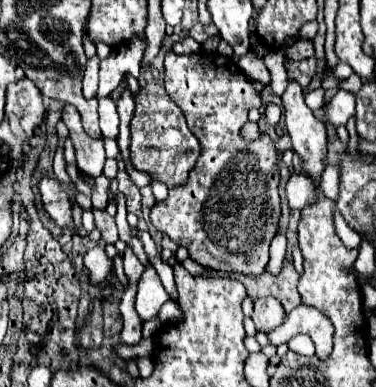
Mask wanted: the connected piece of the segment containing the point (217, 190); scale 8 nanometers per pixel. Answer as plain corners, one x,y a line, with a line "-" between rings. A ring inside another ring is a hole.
168,52
164,60
164,88
176,106
184,112
188,128
202,144
202,154
196,168
190,172
188,184
170,190
168,198
154,204
150,210
150,222
156,230
166,234
178,246
188,248
190,258
208,270
236,272
246,276
260,276
268,264
268,248
278,232
280,222
280,170
278,152
272,138
266,132
252,142
242,138
242,126
248,122
250,108
260,108
260,92
252,82
238,70
232,58
224,58
218,52
198,52
198,54
176,54

